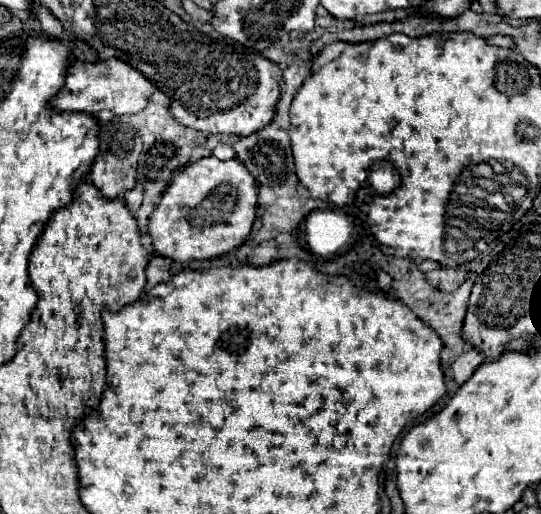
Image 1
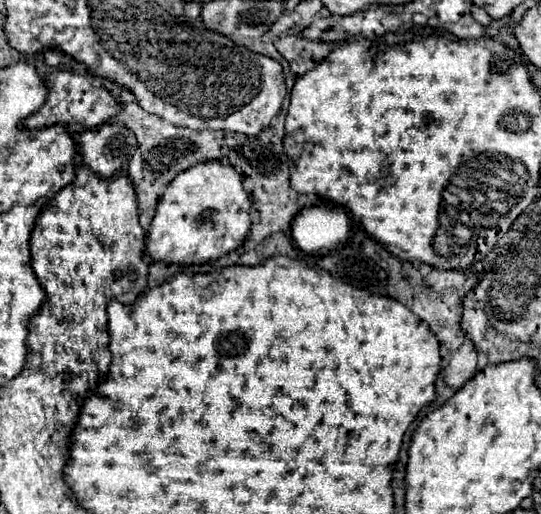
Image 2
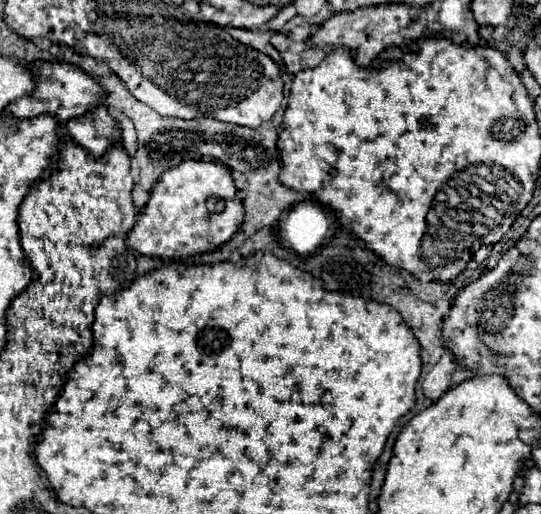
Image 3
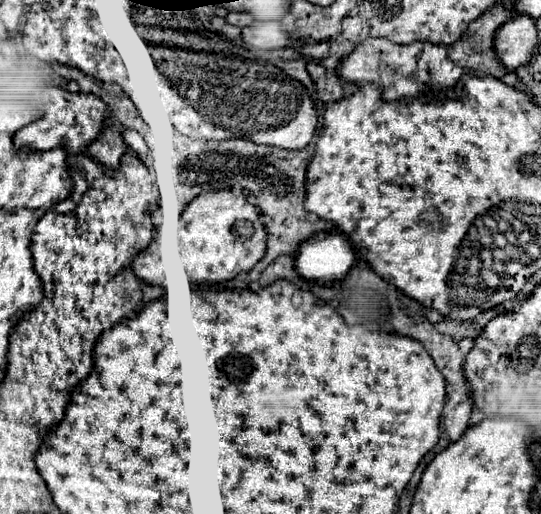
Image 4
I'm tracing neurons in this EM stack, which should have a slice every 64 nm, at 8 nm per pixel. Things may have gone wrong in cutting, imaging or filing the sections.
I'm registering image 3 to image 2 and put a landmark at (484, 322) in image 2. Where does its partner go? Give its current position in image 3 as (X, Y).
(472, 329)

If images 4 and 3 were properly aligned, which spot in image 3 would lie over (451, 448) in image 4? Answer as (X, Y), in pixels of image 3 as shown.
(425, 416)

